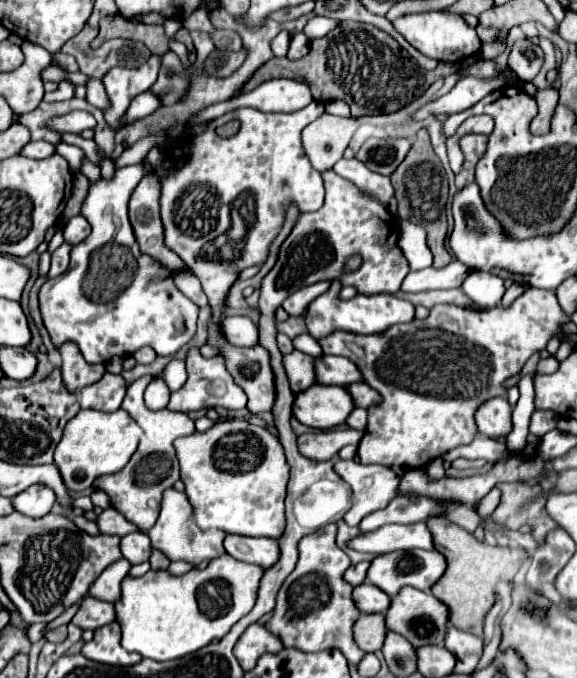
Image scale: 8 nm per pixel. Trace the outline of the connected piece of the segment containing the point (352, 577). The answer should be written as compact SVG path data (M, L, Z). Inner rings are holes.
M358 562L358 564L352 564L346 572L344 572L344 580L350 582L352 586L358 586L366 580L366 570L368 570L370 562Z

